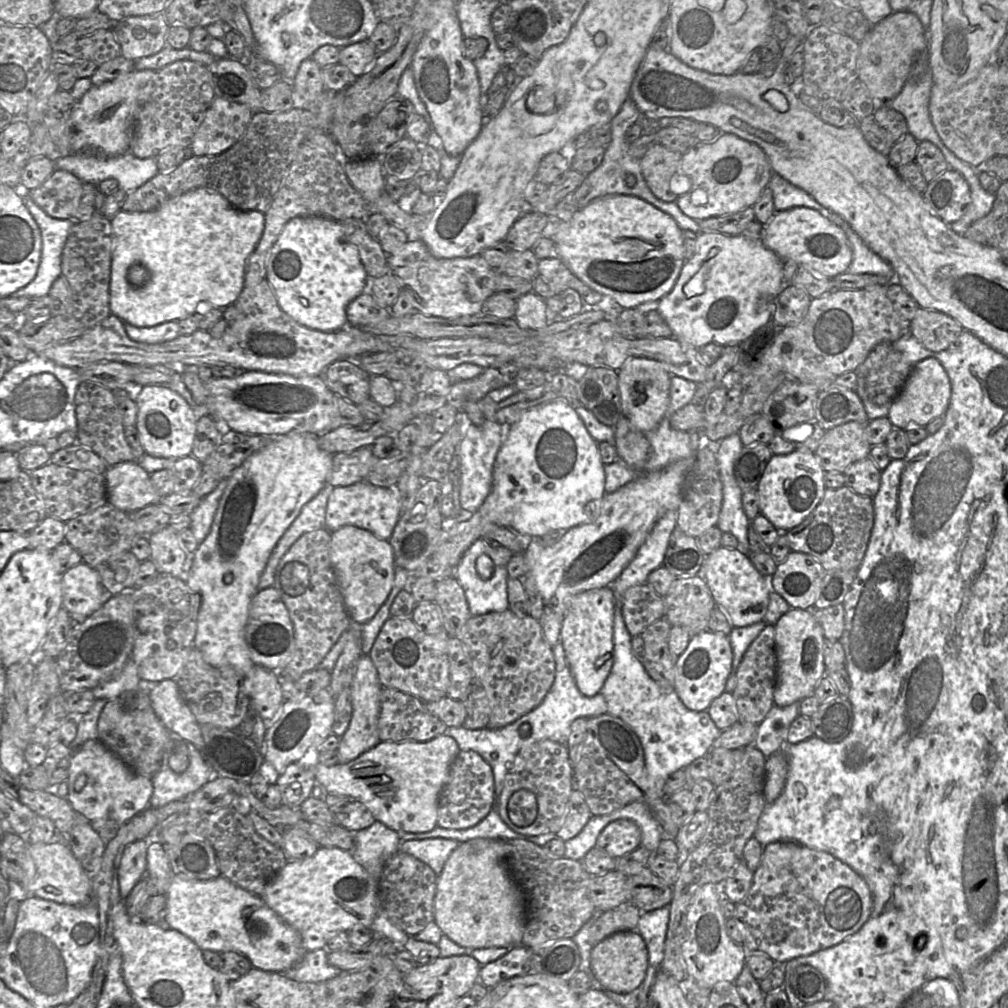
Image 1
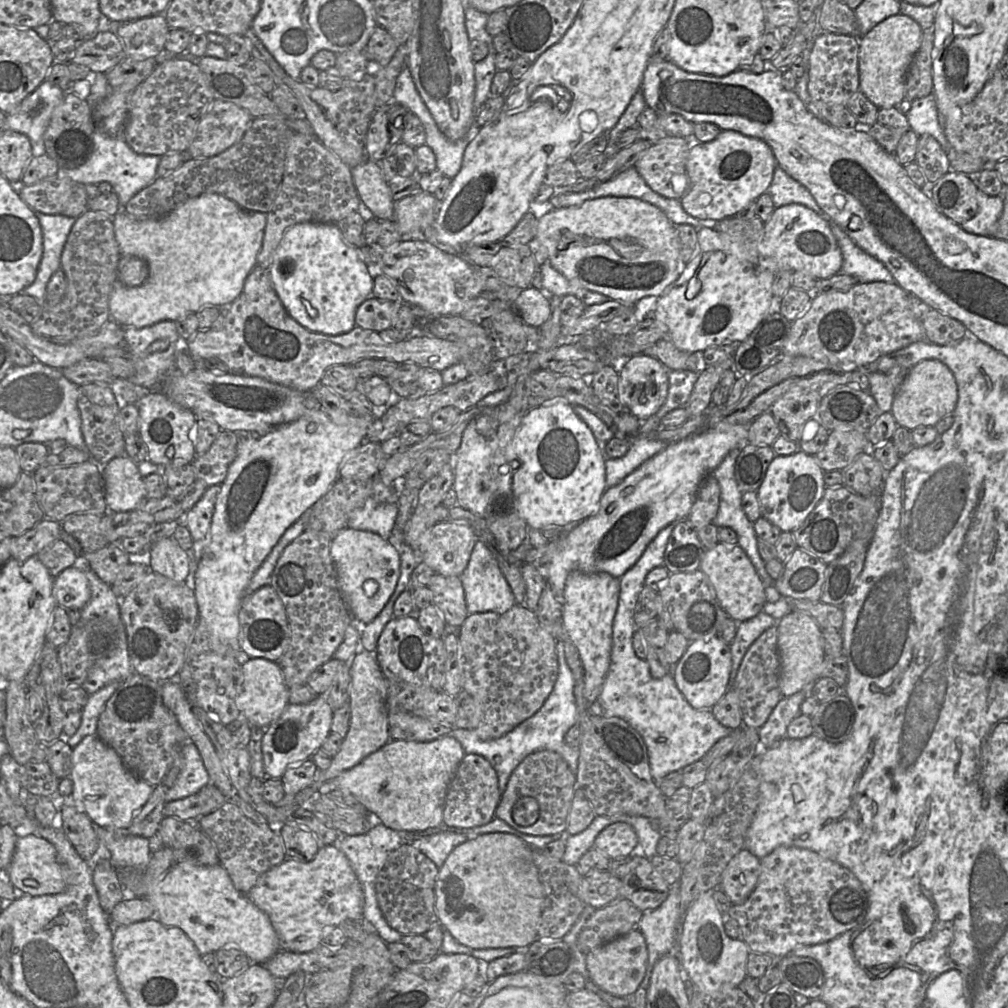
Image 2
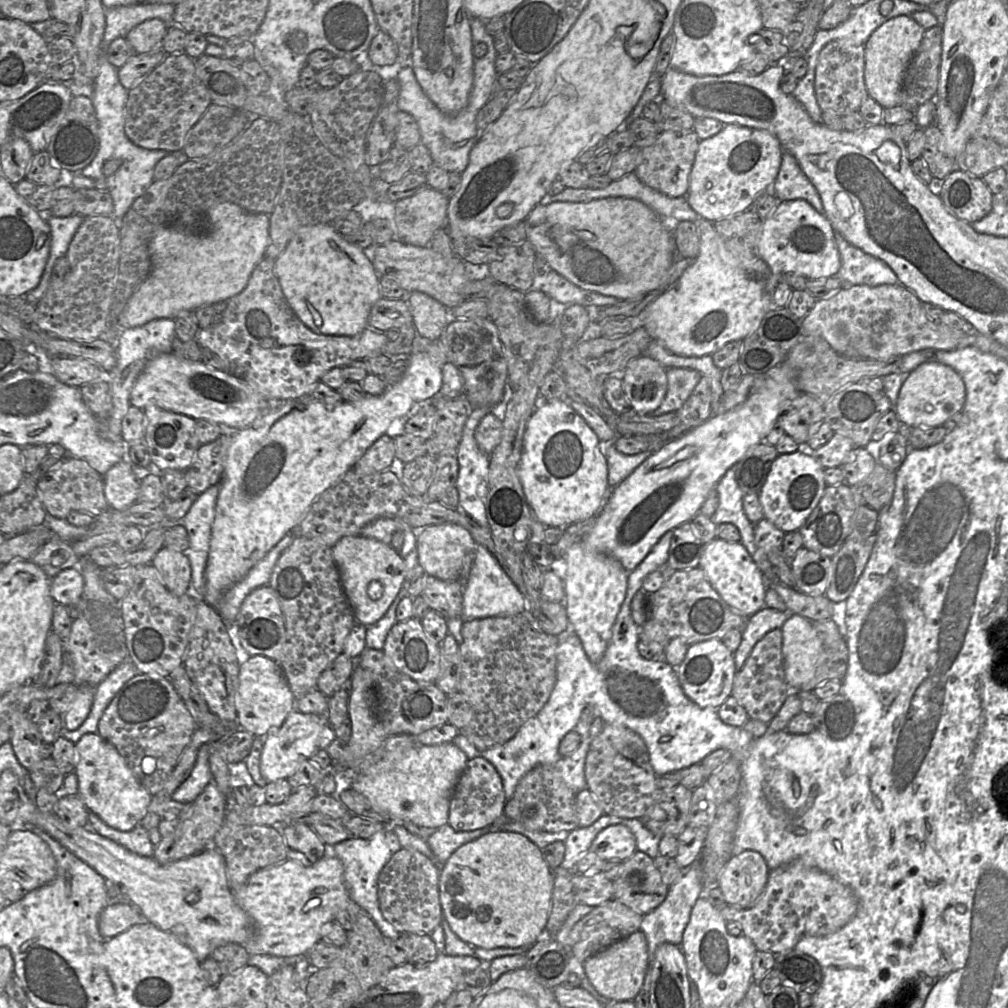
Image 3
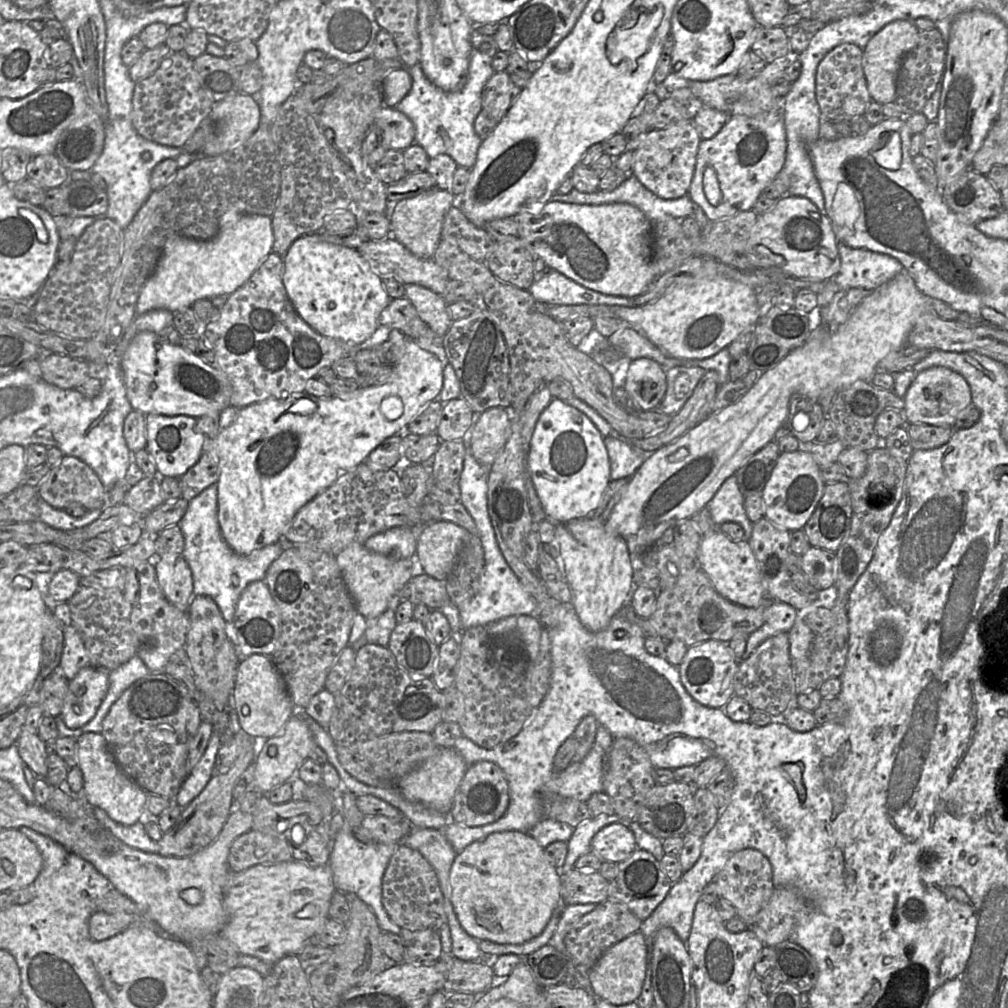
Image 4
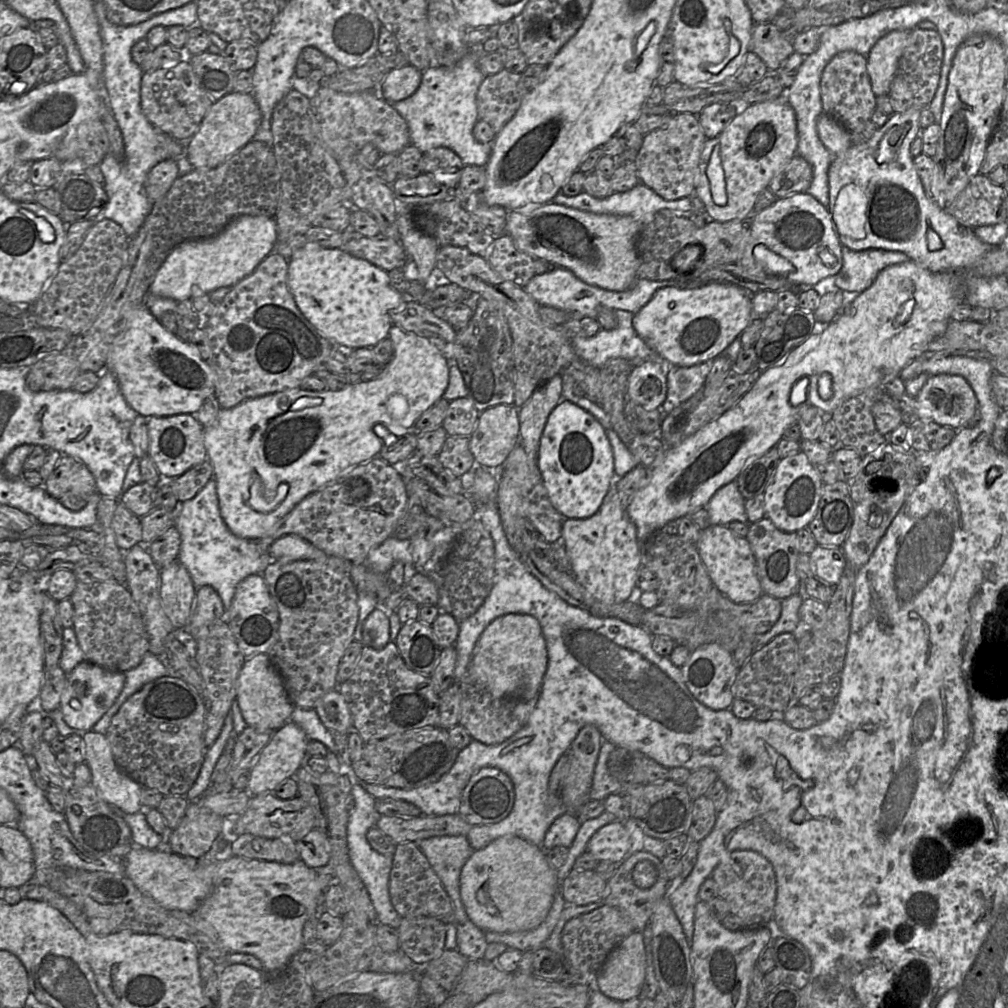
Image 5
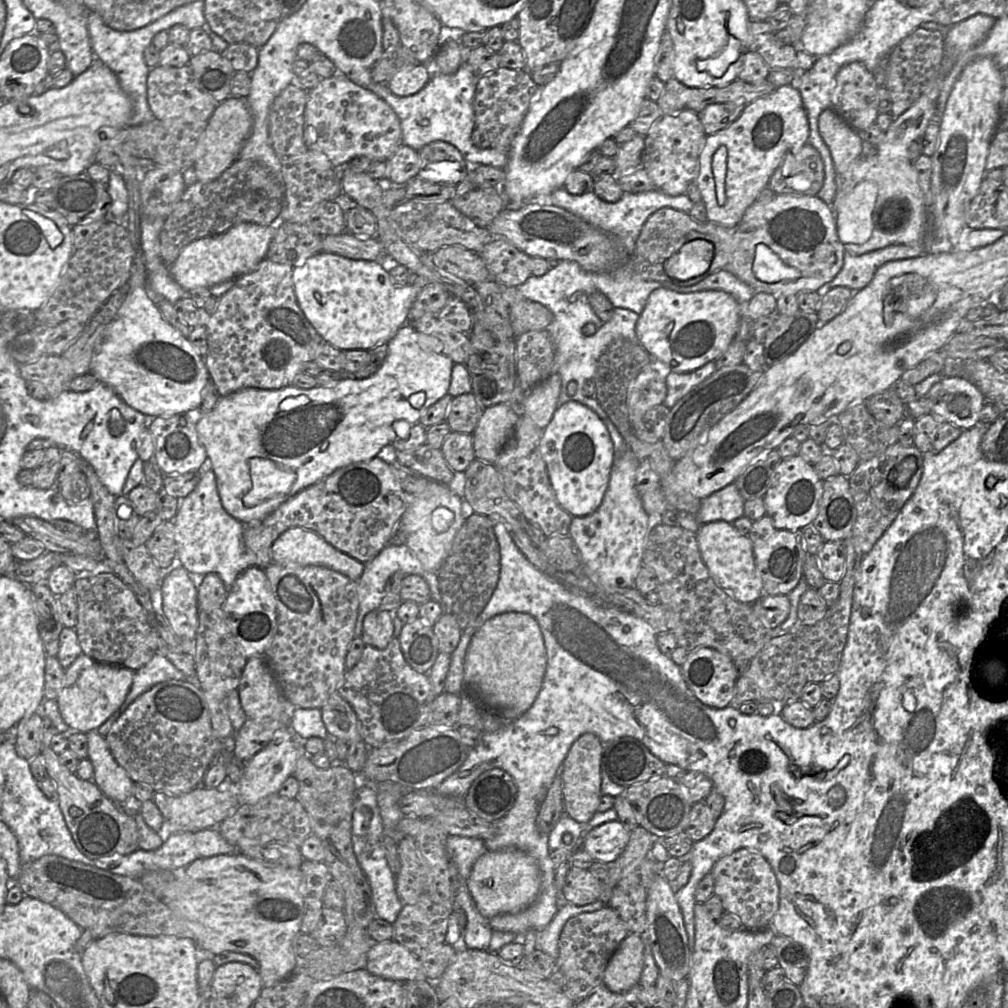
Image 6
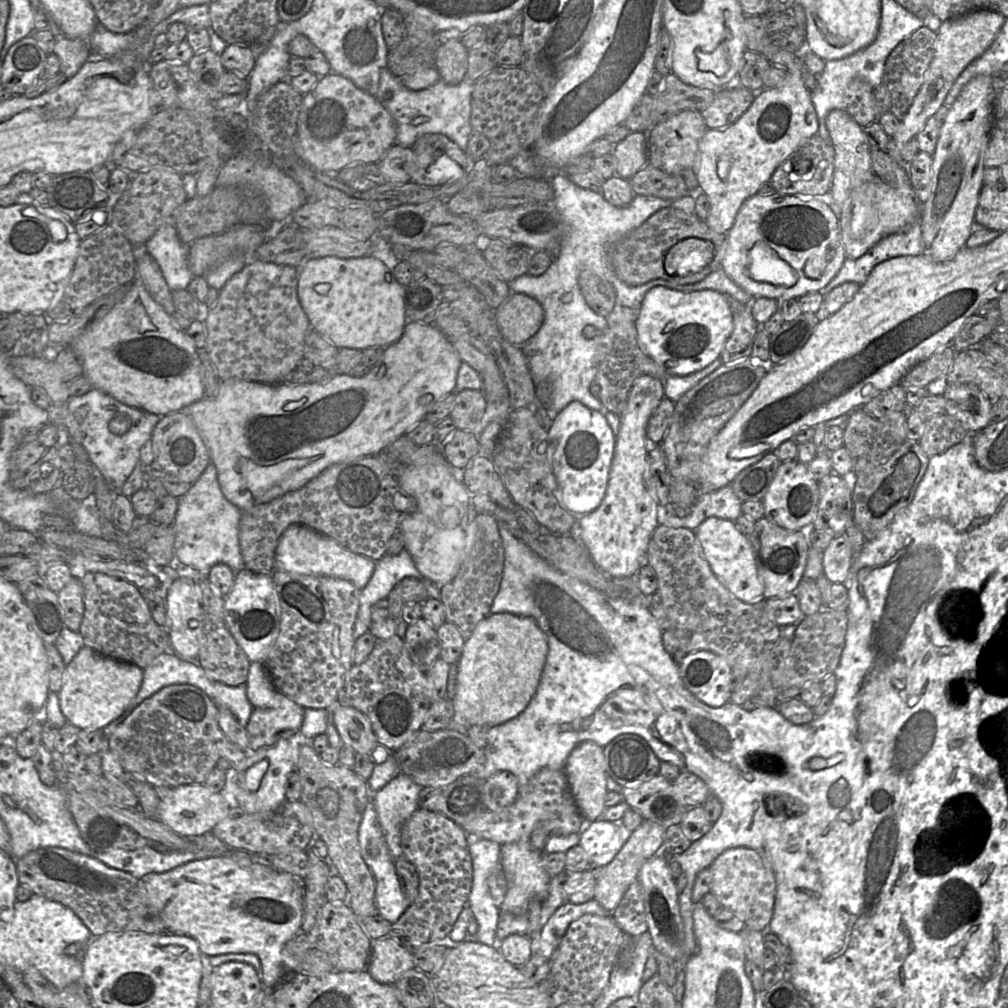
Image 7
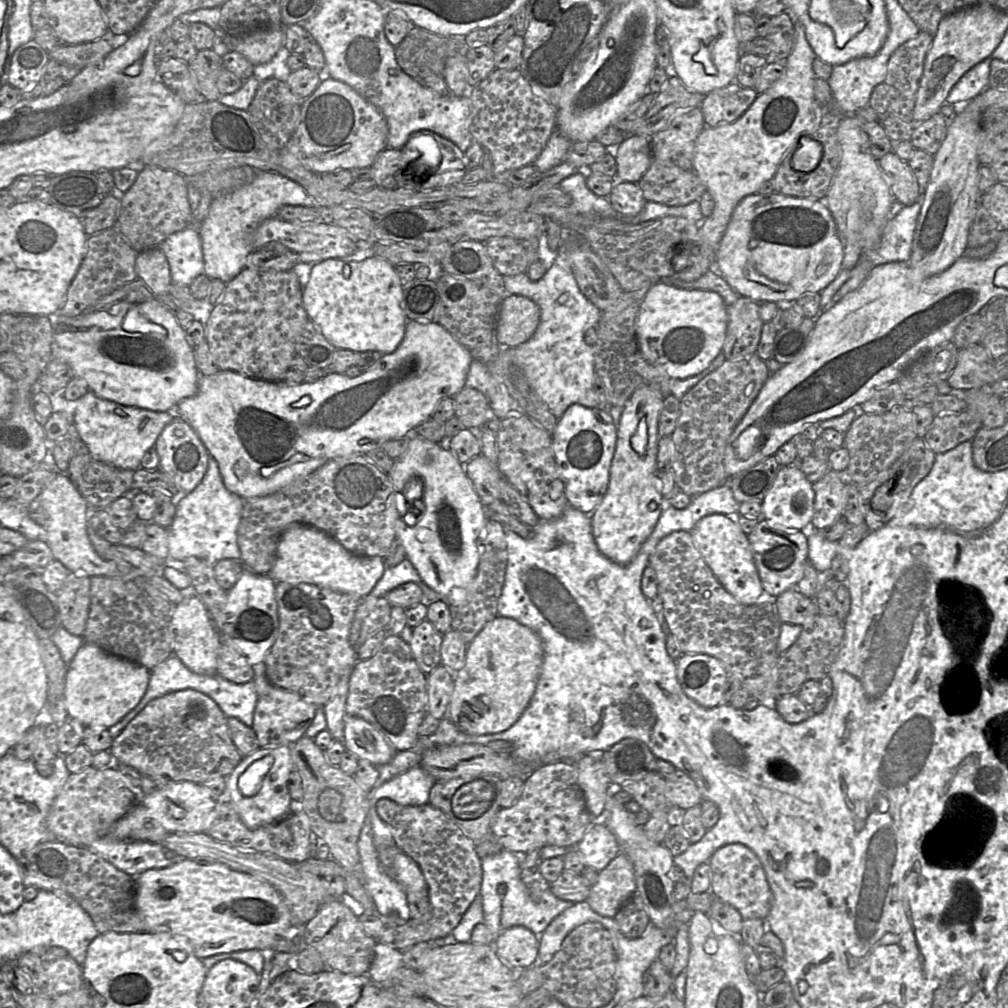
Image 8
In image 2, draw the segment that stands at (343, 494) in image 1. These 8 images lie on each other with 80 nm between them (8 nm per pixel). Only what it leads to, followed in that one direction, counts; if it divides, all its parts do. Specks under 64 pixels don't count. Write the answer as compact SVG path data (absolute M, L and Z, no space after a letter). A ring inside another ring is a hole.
M368 498L365 504L355 509L349 516L347 527L370 531L388 540L398 514L395 503L382 503L374 498Z

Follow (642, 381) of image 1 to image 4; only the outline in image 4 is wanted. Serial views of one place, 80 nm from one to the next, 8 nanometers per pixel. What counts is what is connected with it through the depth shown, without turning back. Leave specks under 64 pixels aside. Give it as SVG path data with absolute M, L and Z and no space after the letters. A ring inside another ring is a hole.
M650 358L630 362L625 390L642 411L657 411L667 391L666 371Z

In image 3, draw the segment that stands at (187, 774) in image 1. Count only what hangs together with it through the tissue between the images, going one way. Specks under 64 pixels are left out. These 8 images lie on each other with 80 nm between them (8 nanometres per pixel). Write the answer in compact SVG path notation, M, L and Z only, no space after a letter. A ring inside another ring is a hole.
M210 742L203 744L197 754L195 765L185 781L173 792L171 799L192 803L212 781L209 767Z

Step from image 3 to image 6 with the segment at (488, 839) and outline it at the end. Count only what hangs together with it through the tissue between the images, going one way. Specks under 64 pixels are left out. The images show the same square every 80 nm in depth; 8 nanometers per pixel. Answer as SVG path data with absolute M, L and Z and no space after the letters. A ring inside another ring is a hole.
M520 849L487 851L473 864L467 886L479 912L487 919L491 919L499 914L517 913L532 904L540 887L540 871L536 859Z

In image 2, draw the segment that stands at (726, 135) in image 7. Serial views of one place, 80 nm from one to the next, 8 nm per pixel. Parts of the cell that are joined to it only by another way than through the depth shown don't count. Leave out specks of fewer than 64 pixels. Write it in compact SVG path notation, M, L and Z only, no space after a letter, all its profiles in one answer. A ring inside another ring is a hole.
M722 130L712 141L692 142L685 168L687 188L680 198L685 212L700 221L721 221L733 217L769 189L776 160L763 140Z

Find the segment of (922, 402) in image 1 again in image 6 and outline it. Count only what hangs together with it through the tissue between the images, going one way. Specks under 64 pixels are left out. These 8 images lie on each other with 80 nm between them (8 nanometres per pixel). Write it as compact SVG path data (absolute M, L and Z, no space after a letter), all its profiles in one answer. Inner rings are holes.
M944 376L925 397L931 401L930 414L963 430L979 424L987 401L976 385L960 376Z

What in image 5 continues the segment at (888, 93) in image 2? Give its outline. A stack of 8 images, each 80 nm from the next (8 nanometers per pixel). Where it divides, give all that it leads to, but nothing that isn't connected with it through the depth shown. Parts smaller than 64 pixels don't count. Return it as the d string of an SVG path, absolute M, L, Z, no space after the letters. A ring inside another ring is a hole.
M891 31L880 38L870 50L866 58L867 72L876 97L888 95L909 34L910 31Z

